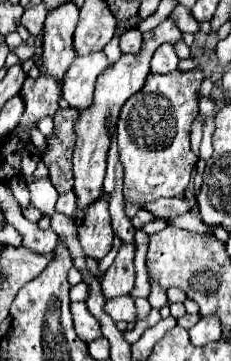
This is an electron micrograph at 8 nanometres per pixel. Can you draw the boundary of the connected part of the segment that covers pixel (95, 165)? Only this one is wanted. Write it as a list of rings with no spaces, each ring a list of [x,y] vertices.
[[[171,20],[161,22],[157,28],[143,34],[143,44],[137,54],[121,54],[121,58],[113,64],[109,64],[103,74],[97,78],[95,98],[89,108],[77,110],[77,122],[73,126],[75,130],[75,150],[73,150],[73,172],[75,172],[75,194],[77,194],[77,208],[85,208],[87,204],[95,202],[101,196],[103,190],[103,176],[107,166],[107,146],[111,146],[111,136],[117,126],[119,110],[121,106],[143,88],[143,82],[149,74],[149,62],[155,52],[155,48],[163,42],[177,44],[183,38],[183,32],[177,30],[177,26]]]

